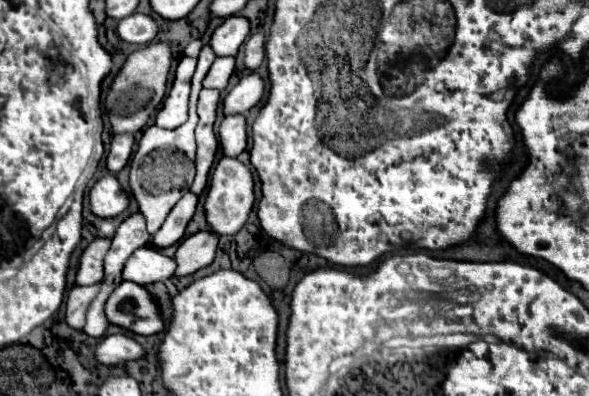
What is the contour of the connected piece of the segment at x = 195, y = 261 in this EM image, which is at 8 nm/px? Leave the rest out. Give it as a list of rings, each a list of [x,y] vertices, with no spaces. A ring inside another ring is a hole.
[[[199,231],[195,235],[185,237],[175,253],[175,275],[193,275],[197,269],[207,267],[215,259],[217,245],[219,235],[215,235],[213,231]]]

